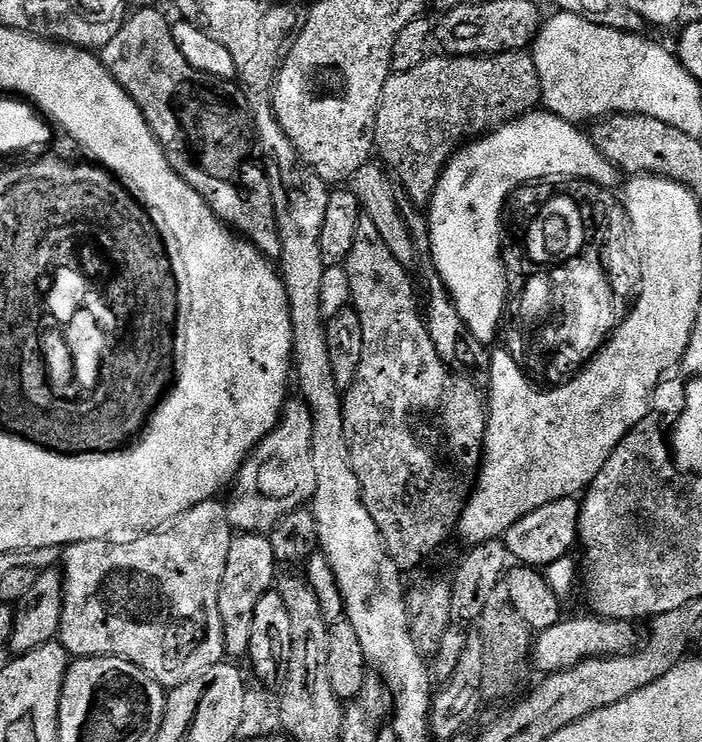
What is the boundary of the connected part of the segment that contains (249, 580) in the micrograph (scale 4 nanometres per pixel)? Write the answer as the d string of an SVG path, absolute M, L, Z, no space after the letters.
M258 532L233 535L230 554L226 558L226 574L222 574L218 590L218 618L222 618L225 657L247 657L250 634L254 634L254 610L267 592L273 591L277 575L278 561L274 546L268 541L267 535Z

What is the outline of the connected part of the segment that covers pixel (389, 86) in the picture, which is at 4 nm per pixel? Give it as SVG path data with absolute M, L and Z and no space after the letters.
M527 51L500 52L496 56L439 55L423 60L421 64L414 66L414 70L389 75L376 111L375 151L378 156L380 152L379 159L398 184L400 179L400 184L404 187L403 195L420 210L431 205L440 175L444 173L444 165L452 159L461 145L524 116L533 111L542 100L540 75L534 58Z

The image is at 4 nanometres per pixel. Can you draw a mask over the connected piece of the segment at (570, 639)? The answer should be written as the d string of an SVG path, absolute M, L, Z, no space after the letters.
M587 614L576 616L573 620L561 618L550 630L542 630L535 637L532 646L530 664L540 674L565 672L567 668L589 660L595 656L619 656L627 654L637 647L635 623L627 620L608 620L604 616Z

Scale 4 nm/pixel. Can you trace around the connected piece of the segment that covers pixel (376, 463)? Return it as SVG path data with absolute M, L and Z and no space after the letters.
M361 215L358 222L358 230L354 233L354 246L350 250L347 260L342 266L348 271L350 278L350 294L352 295L350 304L355 308L358 318L362 322L362 362L358 366L358 374L354 382L343 393L344 397L344 434L348 443L348 457L352 463L354 474L358 474L360 483L360 493L364 499L366 510L370 510L370 518L374 518L374 526L384 539L386 550L390 558L401 570L416 568L448 535L453 535L454 529L459 525L460 516L464 513L464 505L468 503L472 489L476 486L476 481L480 474L480 466L484 455L484 435L488 429L488 413L486 411L486 400L480 392L471 384L467 375L459 371L451 371L444 364L442 358L438 356L438 350L434 348L434 342L428 333L428 325L421 309L416 309L416 292L412 289L412 280L408 277L409 269L394 254L390 254L390 246L382 242L382 234L378 234L378 226L370 222L370 218Z

